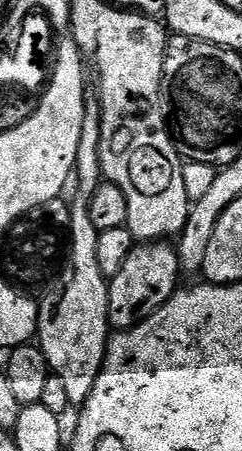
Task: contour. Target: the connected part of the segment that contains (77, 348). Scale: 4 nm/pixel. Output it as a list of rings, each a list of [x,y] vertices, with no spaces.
[[[89,96],[85,100],[83,112],[83,132],[79,135],[79,152],[75,167],[75,186],[77,182],[77,199],[72,199],[67,227],[67,261],[60,271],[59,280],[54,282],[51,289],[40,299],[37,311],[36,341],[41,347],[43,356],[47,356],[50,371],[59,380],[63,380],[63,388],[67,391],[70,407],[84,406],[87,396],[91,396],[91,388],[95,388],[95,380],[105,363],[105,349],[109,347],[111,327],[109,324],[109,283],[99,272],[98,245],[99,232],[95,224],[91,224],[89,201],[95,188],[103,181],[101,173],[101,104],[96,97]]]

